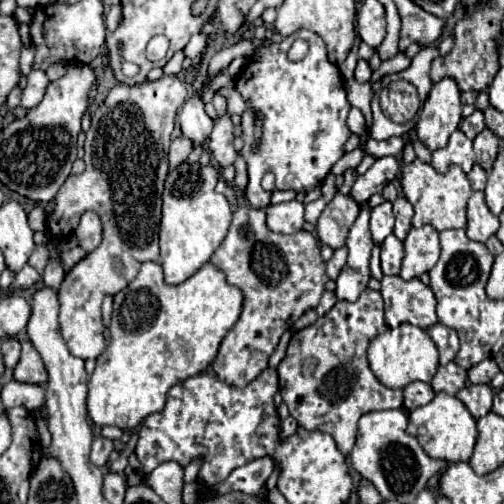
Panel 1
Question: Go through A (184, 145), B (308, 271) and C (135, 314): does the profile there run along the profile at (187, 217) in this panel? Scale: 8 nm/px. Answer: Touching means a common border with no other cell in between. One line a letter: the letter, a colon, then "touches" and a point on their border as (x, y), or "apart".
A: touches (178, 165)
B: touches (224, 236)
C: touches (184, 280)

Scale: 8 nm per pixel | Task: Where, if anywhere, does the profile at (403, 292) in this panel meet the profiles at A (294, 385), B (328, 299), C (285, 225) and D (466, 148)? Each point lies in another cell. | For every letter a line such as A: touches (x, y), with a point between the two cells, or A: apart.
A: touches (383, 308)
B: apart
C: apart
D: apart

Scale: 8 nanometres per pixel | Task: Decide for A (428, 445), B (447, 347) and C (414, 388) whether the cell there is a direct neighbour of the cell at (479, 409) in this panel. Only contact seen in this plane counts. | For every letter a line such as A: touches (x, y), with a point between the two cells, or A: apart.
A: touches (465, 406)
B: apart
C: apart

